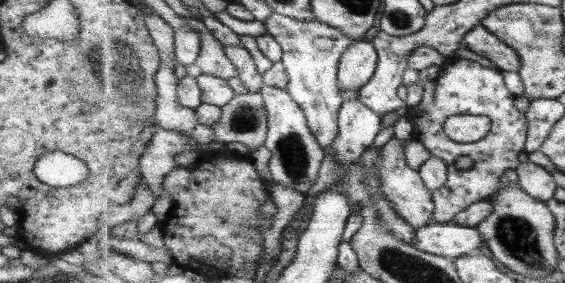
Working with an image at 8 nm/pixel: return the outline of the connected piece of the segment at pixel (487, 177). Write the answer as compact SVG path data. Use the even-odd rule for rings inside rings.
M450 58L448 65L441 68L435 79L436 98L428 110L421 109L415 116L409 114L409 121L415 126L415 138L434 155L448 165L447 183L433 191L436 205L434 222L454 221L455 215L469 205L492 197L500 190L502 176L507 169L516 170L520 165L519 155L526 148L528 139L528 119L516 106L516 95L510 91L504 78L504 71L491 69L467 59ZM452 115L486 115L492 121L492 130L482 141L457 143L447 136L445 122ZM461 155L470 157L473 165L470 170L459 170L455 159Z

